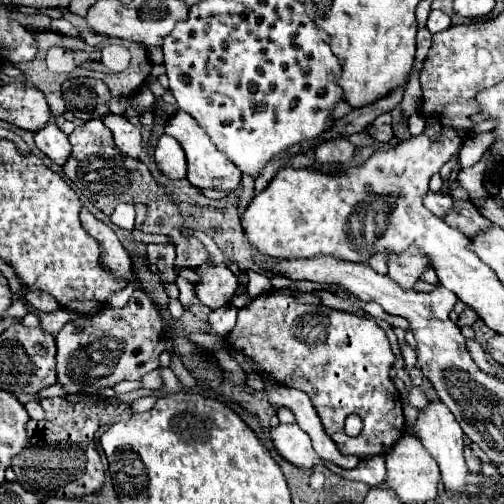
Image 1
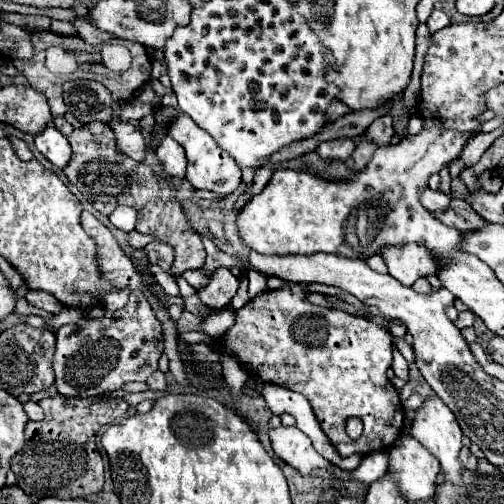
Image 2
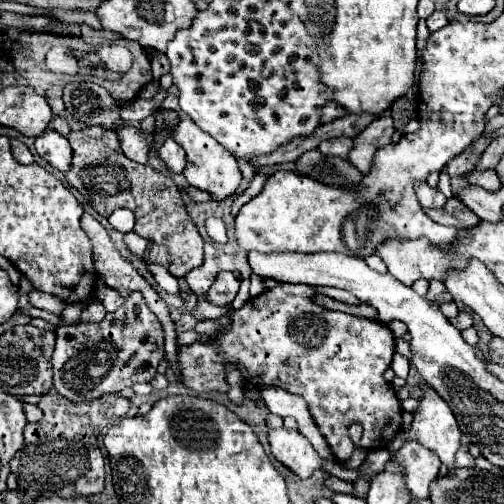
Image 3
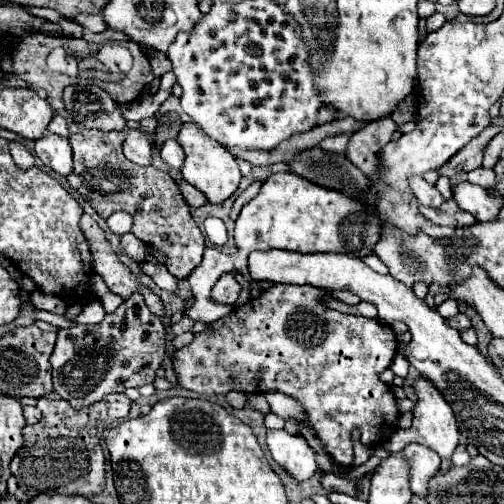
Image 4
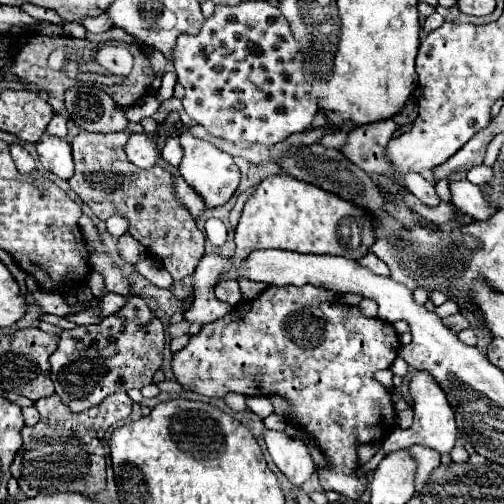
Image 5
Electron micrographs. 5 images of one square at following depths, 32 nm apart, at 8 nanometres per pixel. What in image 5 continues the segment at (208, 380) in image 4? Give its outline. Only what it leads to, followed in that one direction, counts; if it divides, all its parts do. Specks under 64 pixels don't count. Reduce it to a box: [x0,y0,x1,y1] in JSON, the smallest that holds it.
[172,284,400,490]

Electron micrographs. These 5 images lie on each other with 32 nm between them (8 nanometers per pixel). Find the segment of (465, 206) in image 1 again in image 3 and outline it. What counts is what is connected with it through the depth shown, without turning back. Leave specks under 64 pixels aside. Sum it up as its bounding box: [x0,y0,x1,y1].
[424,198,480,228]

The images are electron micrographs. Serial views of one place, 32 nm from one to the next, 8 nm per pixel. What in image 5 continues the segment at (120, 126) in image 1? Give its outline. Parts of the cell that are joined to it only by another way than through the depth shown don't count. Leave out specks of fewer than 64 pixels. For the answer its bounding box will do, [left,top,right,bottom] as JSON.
[126,134,160,168]

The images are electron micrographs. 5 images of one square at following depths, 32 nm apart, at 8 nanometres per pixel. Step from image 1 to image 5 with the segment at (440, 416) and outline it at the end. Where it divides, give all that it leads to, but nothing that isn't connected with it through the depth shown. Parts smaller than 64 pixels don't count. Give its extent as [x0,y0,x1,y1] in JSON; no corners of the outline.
[357,370,456,476]

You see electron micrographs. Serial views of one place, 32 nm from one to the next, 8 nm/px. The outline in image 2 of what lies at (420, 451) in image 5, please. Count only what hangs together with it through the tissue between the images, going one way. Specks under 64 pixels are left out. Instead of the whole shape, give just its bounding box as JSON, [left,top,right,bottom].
[388,438,440,500]

